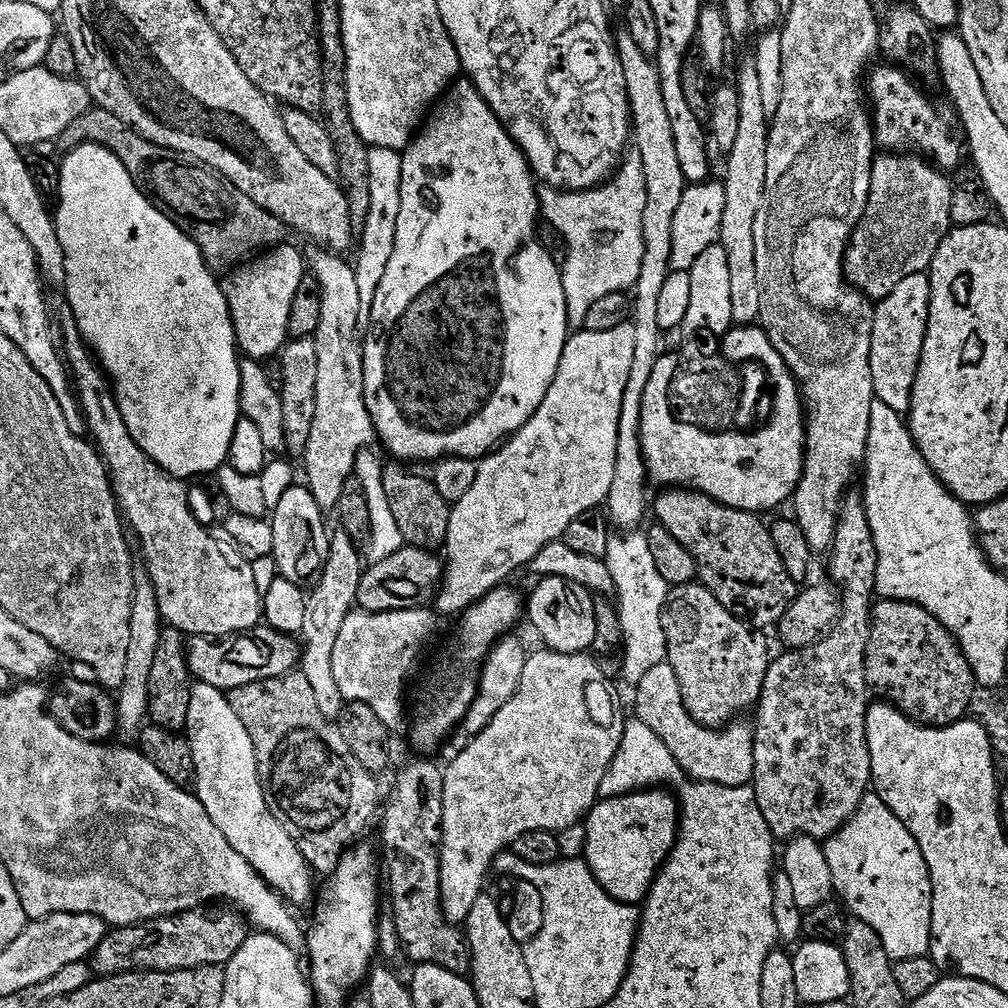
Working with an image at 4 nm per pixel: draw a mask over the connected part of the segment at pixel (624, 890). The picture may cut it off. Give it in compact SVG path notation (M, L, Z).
M645 790L631 792L625 796L609 796L601 799L583 821L586 830L586 850L583 859L587 860L594 878L618 902L643 905L656 875L660 873L680 831L680 805L673 793L668 790Z

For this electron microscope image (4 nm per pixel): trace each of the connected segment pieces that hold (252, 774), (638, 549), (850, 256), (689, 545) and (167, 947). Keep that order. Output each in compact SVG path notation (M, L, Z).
M193 683L186 735L192 741L196 763L194 795L202 802L206 814L210 814L210 822L226 834L226 842L230 842L230 846L234 846L234 850L238 850L238 854L242 854L289 905L311 905L314 900L312 868L298 850L294 838L286 834L286 826L282 826L266 806L250 730L246 730L242 718L234 714L234 706L230 706L226 693L214 686Z
M628 534L621 540L608 541L608 569L614 574L616 582L615 597L618 599L620 625L624 635L624 676L631 682L646 678L647 672L654 666L665 663L668 658L668 639L664 629L664 607L668 604L670 585L658 572L654 562L654 553L650 550L647 535Z
M880 154L872 166L870 182L870 198L864 216L856 227L848 253L844 255L844 278L852 287L864 293L869 300L884 300L910 274L928 272L934 262L934 254L938 254L938 246L952 231L951 202L953 181L948 181L941 169L916 154Z
M673 488L661 491L661 496L654 500L654 516L658 519L659 527L670 530L690 554L694 554L699 583L726 606L742 621L750 621L751 627L756 630L775 629L780 620L790 610L796 601L798 586L790 578L786 566L782 566L782 558L778 554L778 546L774 546L774 538L769 525L760 521L761 517L755 512L743 512L712 500L706 494L694 492L687 488Z
M205 906L195 908L189 912L179 912L177 916L163 916L162 918L154 918L147 920L141 924L131 924L125 928L112 928L108 935L105 936L103 942L96 947L96 951L90 957L92 971L97 977L117 976L119 972L173 972L179 968L201 968L202 966L226 966L234 958L234 954L238 954L238 950L242 946L242 942L246 942L250 935L250 925L239 911L233 910L228 906Z

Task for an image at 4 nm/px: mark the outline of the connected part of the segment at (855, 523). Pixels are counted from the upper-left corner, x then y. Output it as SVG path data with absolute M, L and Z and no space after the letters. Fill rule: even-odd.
M849 499L845 503L844 511L840 515L840 526L836 531L836 538L830 549L832 555L832 577L831 583L838 586L838 591L842 597L840 606L840 621L837 622L835 630L822 642L818 642L812 648L797 648L795 650L785 651L785 656L777 655L772 661L766 674L764 690L760 695L760 703L756 720L754 719L754 778L751 787L756 789L758 804L762 814L766 818L766 824L769 826L775 839L780 842L787 842L798 836L809 836L821 842L827 841L836 835L843 828L844 824L858 810L858 806L863 802L864 797L869 795L870 785L872 782L872 767L870 766L870 750L866 742L866 714L870 707L870 689L868 679L866 678L866 646L870 638L872 629L872 609L874 607L874 597L877 595L876 575L878 574L879 556L876 553L874 534L871 530L871 524L868 521L868 511L865 505L858 499Z

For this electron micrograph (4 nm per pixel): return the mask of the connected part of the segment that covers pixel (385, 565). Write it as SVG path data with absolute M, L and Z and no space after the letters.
M403 546L365 571L358 590L359 607L366 612L401 612L431 605L444 582L444 565L445 561L435 552Z

